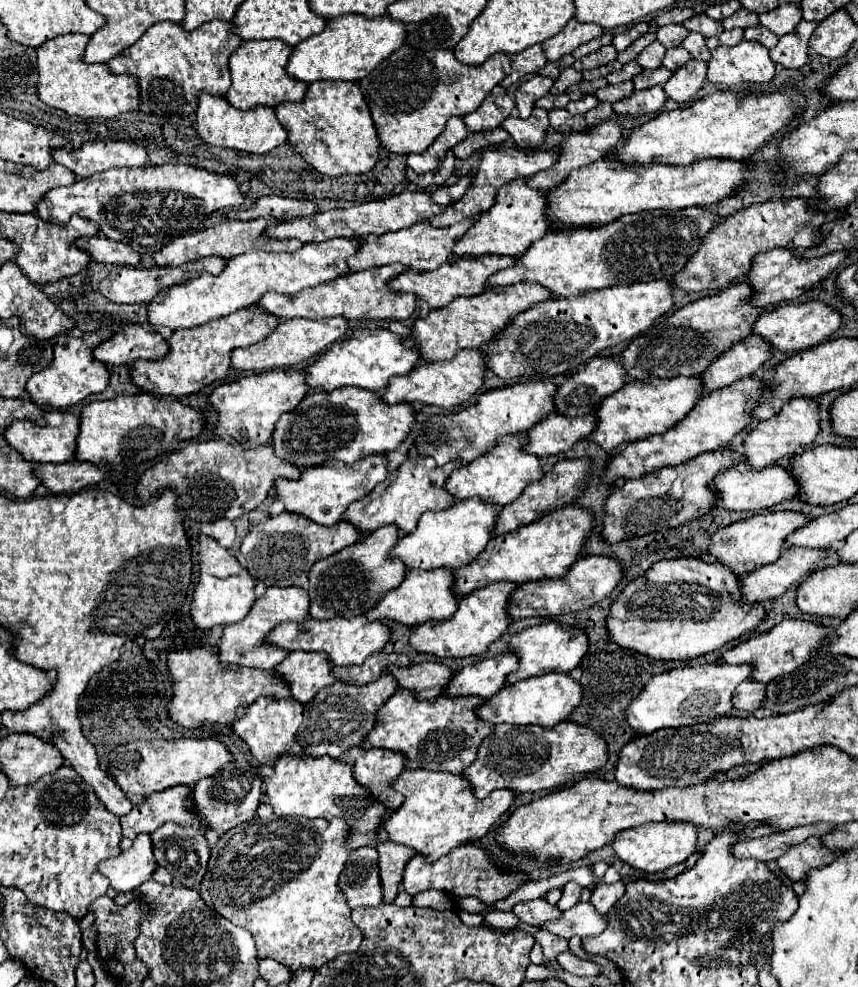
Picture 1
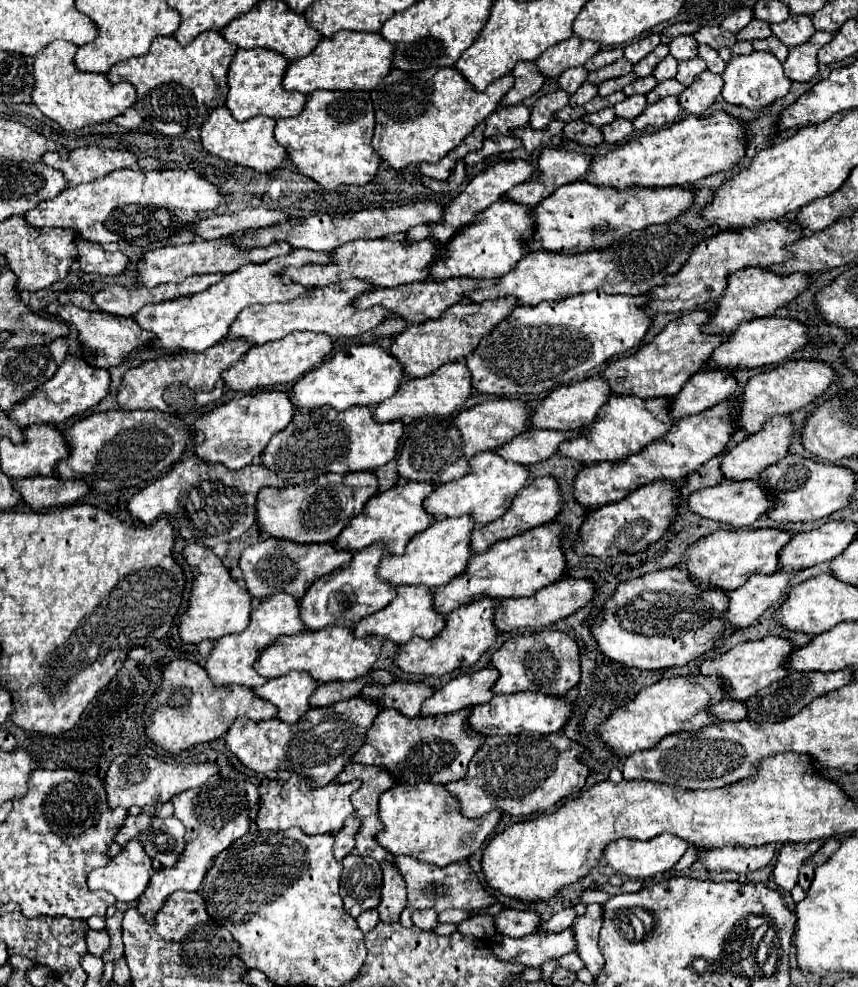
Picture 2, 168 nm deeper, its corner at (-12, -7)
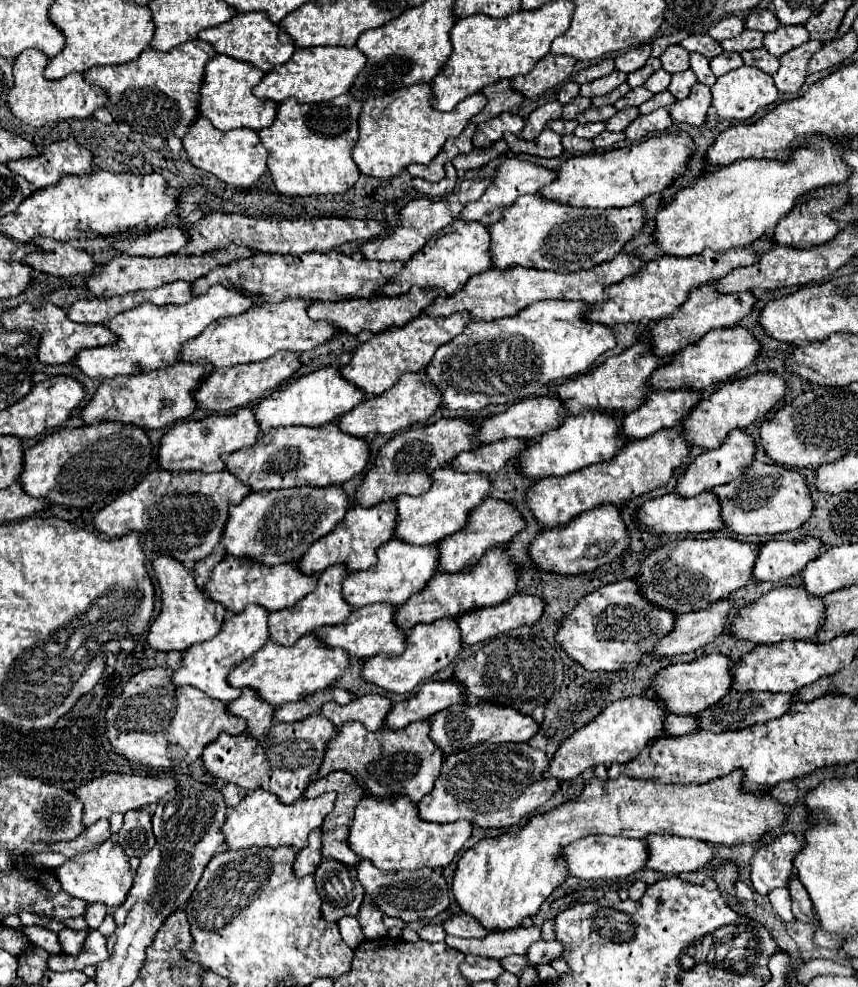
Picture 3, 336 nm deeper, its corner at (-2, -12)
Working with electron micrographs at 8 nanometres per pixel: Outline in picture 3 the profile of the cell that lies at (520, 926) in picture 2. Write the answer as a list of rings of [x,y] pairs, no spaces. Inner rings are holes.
[[[460,913],[460,915],[452,917],[452,919],[448,919],[448,921],[444,923],[444,929],[446,929],[446,933],[448,933],[448,935],[456,935],[456,937],[470,937],[470,939],[484,939],[484,937],[488,937],[490,933],[494,933],[494,931],[486,929],[480,921],[476,921],[472,915],[466,915],[466,913]]]

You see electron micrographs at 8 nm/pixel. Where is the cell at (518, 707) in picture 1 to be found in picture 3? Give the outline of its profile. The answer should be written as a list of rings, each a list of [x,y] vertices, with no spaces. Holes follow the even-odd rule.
[[[482,701],[478,705],[464,703],[464,705],[448,707],[440,713],[436,713],[434,717],[430,717],[430,727],[432,727],[432,739],[436,741],[436,745],[440,745],[444,755],[452,755],[460,749],[468,749],[468,747],[472,747],[476,743],[484,743],[484,741],[492,741],[492,743],[506,743],[506,741],[520,743],[520,741],[524,741],[526,743],[540,729],[540,725],[530,715],[524,715],[516,709],[500,707],[500,705],[488,703],[488,701]]]

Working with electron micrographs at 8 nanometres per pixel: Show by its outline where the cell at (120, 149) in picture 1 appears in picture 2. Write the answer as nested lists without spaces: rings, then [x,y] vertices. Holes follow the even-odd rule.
[[[100,146],[76,148],[66,160],[62,160],[56,152],[46,152],[46,156],[42,156],[42,162],[62,172],[68,184],[92,182],[120,168],[138,168],[138,158],[132,152]]]

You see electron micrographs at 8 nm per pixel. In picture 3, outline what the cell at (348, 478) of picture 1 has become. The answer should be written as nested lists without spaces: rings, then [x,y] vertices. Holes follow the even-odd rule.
[[[340,485],[332,487],[294,487],[294,489],[278,489],[278,491],[258,491],[244,497],[242,503],[234,505],[228,513],[228,523],[224,529],[222,545],[230,555],[238,557],[252,557],[256,561],[280,565],[280,563],[292,563],[298,561],[320,537],[328,535],[346,515],[350,507],[350,497]]]

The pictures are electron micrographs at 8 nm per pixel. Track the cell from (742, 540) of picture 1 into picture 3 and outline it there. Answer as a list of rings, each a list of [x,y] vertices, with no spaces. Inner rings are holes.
[[[678,539],[662,545],[656,549],[644,563],[640,571],[640,585],[644,589],[644,595],[654,603],[664,609],[672,609],[674,613],[690,613],[690,611],[700,611],[712,605],[714,601],[728,597],[730,593],[742,589],[752,573],[754,573],[754,563],[758,557],[758,545],[748,543],[748,541],[738,541],[738,539]]]

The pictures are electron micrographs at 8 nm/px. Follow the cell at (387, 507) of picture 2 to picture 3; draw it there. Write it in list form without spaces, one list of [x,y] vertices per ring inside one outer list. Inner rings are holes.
[[[396,499],[382,501],[372,507],[360,507],[360,505],[350,507],[344,521],[336,525],[336,529],[328,537],[322,537],[320,541],[316,541],[316,545],[312,545],[312,549],[308,549],[308,553],[300,559],[300,569],[304,569],[304,573],[320,573],[330,565],[346,563],[348,571],[354,573],[376,565],[378,547],[390,541],[396,533],[396,523],[398,523],[396,517],[398,517]]]

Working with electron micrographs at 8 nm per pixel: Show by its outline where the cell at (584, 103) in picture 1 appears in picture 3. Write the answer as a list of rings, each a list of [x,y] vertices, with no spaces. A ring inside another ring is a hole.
[[[598,121],[598,123],[584,123],[584,125],[578,125],[574,133],[576,133],[578,137],[584,137],[584,139],[594,139],[594,137],[600,135],[604,129],[606,129],[606,125],[604,125],[602,121]]]

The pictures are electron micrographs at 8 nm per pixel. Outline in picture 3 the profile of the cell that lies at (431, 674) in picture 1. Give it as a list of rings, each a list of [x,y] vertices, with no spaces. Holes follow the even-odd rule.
[[[368,693],[362,695],[354,701],[350,701],[348,705],[340,707],[336,703],[324,703],[320,713],[324,717],[328,717],[336,727],[340,727],[340,723],[348,723],[348,721],[360,721],[366,725],[368,731],[380,731],[386,723],[386,715],[388,709],[392,709],[394,703],[384,697],[384,695],[376,695],[376,693]]]

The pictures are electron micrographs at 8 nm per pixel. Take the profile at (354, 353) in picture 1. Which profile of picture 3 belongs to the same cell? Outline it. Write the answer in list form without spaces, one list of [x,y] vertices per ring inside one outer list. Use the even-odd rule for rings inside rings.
[[[328,365],[314,373],[290,379],[282,389],[276,389],[268,397],[264,397],[254,407],[254,413],[262,431],[272,429],[272,427],[288,427],[288,425],[320,427],[346,415],[364,399],[366,399],[366,393],[358,389],[356,385],[352,385],[348,379],[344,379],[344,375],[340,373],[340,367]]]

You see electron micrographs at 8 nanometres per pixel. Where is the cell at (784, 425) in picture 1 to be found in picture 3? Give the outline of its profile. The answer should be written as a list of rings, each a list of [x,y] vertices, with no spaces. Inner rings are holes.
[[[736,429],[730,437],[726,437],[724,445],[720,445],[718,449],[704,451],[692,465],[688,465],[688,469],[678,477],[676,491],[682,497],[696,497],[718,485],[726,485],[732,479],[740,477],[752,465],[754,455],[756,455],[756,441],[752,439],[752,435],[748,435],[744,429]]]

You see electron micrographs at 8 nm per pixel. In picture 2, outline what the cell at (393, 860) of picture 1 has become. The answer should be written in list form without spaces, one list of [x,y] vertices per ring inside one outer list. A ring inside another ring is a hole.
[[[386,858],[382,864],[382,896],[378,904],[380,920],[394,924],[400,920],[400,912],[406,908],[406,884],[392,860]]]

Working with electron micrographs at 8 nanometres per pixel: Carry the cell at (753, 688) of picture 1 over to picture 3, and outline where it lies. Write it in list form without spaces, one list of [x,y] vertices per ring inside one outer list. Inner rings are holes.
[[[668,715],[666,717],[666,735],[686,735],[696,729],[696,715]]]

